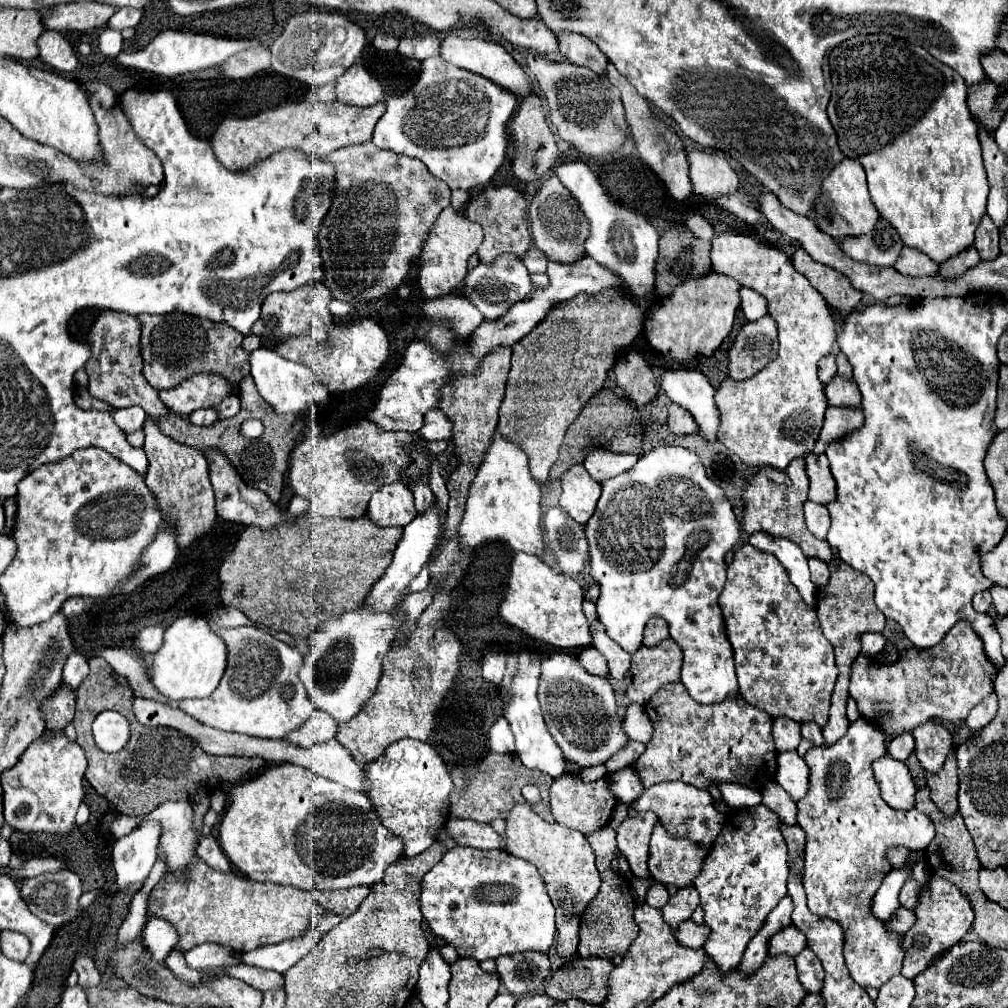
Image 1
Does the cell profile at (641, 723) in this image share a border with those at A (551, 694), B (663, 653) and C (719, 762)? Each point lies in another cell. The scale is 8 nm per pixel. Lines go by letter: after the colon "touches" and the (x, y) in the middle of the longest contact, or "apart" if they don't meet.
A: touches (624, 728)
B: touches (638, 702)
C: touches (651, 723)

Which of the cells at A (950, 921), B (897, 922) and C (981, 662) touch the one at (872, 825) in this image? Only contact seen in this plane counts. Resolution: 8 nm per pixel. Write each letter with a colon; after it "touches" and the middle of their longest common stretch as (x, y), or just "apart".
A: touches (905, 953)
B: touches (891, 930)
C: touches (877, 724)

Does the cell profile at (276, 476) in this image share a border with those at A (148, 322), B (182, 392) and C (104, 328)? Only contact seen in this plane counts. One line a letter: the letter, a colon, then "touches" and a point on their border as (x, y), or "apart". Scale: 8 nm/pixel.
A: touches (240, 381)
B: touches (180, 414)
C: touches (164, 417)

